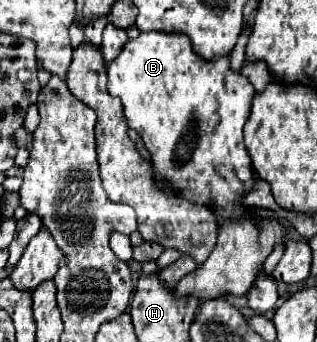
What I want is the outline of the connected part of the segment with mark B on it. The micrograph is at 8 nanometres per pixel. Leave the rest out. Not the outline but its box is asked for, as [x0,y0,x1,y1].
[107,32,255,222]

